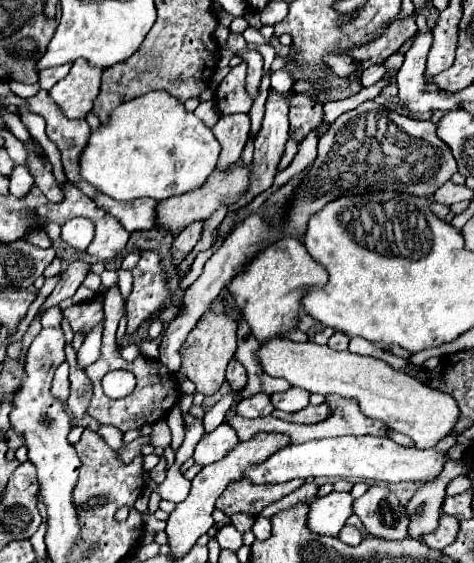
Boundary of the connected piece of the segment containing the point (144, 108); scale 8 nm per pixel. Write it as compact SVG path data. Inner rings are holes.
M156 90L114 108L110 114L110 122L106 126L102 124L98 130L92 132L88 146L80 156L80 166L82 178L86 178L86 182L90 182L96 190L112 196L114 200L126 202L152 196L170 198L174 194L184 194L186 190L196 190L198 186L202 186L202 182L206 182L210 172L216 170L218 154L220 146L212 130L204 126L204 122L192 112L186 112L184 104L178 102L174 96L164 90Z

